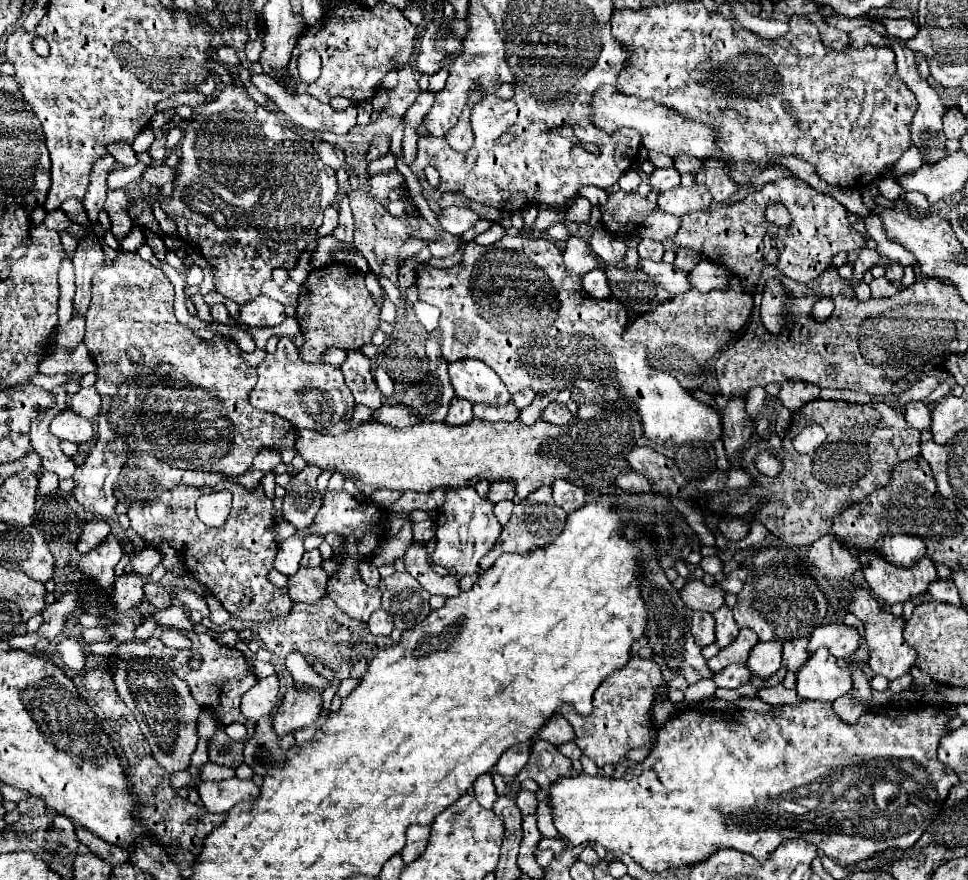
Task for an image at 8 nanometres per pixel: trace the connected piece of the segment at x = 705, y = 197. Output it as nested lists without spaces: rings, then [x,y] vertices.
[[[693,184],[689,188],[677,186],[669,192],[661,192],[657,200],[661,210],[667,210],[669,214],[675,214],[675,216],[683,216],[693,210],[705,210],[711,206],[711,202],[713,198],[707,186],[699,186],[699,184]]]

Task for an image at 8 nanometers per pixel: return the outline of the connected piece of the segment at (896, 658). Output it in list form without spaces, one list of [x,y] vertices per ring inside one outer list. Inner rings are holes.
[[[855,588],[849,594],[849,612],[855,614],[863,626],[865,626],[865,642],[871,650],[871,658],[869,658],[869,668],[875,674],[885,676],[887,680],[895,680],[903,674],[909,672],[909,668],[915,664],[915,656],[917,652],[903,640],[903,618],[901,616],[893,616],[891,612],[883,610],[879,606],[879,602],[863,588]]]

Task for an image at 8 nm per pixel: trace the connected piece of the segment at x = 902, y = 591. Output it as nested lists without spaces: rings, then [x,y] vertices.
[[[861,550],[861,552],[857,552],[857,558],[861,562],[861,568],[863,568],[863,574],[865,574],[865,580],[867,580],[869,588],[873,590],[875,596],[879,596],[881,600],[885,600],[885,604],[889,604],[889,606],[891,604],[903,604],[903,602],[907,602],[913,596],[925,594],[927,588],[929,588],[929,584],[933,580],[937,580],[935,566],[933,566],[933,562],[927,556],[921,558],[911,568],[897,568],[897,566],[889,564],[877,550]]]

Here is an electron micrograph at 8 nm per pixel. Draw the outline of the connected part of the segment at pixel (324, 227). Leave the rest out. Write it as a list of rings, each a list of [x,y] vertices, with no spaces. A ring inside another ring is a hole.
[[[331,206],[329,210],[325,210],[325,218],[323,218],[323,224],[321,224],[321,228],[317,230],[319,238],[323,238],[323,236],[331,234],[331,232],[335,230],[335,226],[337,226],[337,210]]]

